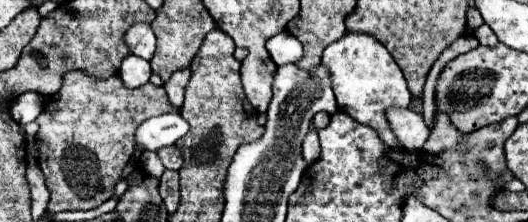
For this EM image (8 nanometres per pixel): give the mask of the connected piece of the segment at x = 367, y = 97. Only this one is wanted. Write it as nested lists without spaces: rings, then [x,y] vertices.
[[[346,33],[342,39],[326,47],[322,63],[328,65],[332,73],[332,89],[338,101],[338,109],[354,117],[358,123],[376,129],[388,147],[402,147],[394,137],[384,111],[388,107],[408,107],[412,95],[400,67],[396,65],[388,49],[368,33]]]

